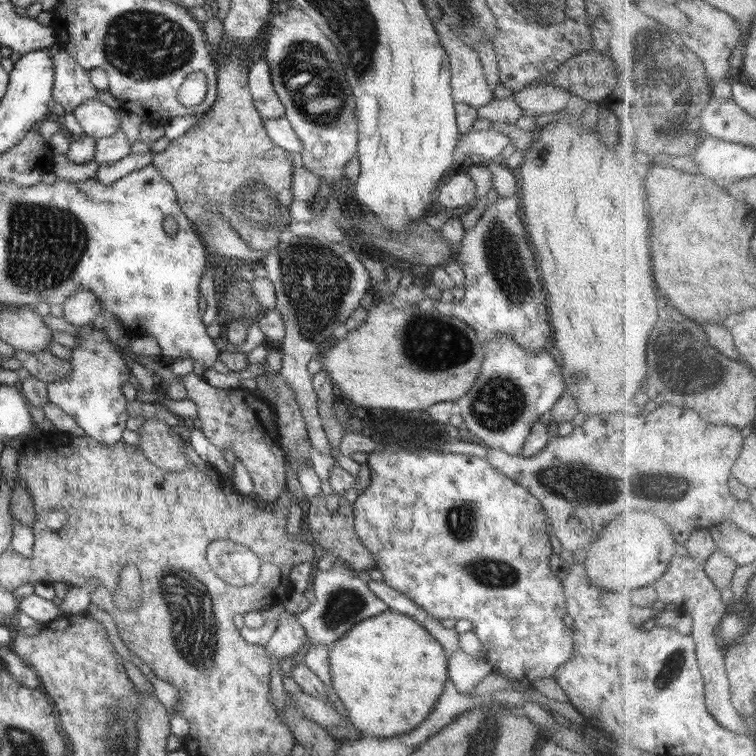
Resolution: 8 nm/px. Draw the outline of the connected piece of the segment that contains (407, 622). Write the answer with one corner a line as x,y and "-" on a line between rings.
390,610
357,622
344,638
339,638
331,646
329,661
332,690
344,702
349,724
360,730
362,735
381,739
394,738
420,726
434,710
449,680
448,656
444,647
417,620

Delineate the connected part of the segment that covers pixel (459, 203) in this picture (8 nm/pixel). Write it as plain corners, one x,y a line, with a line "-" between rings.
459,171
440,188
438,204
445,206
448,211
461,211
465,209
476,196
476,187
472,177
463,171

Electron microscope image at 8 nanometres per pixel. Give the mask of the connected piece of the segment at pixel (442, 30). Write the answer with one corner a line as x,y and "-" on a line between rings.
432,20
450,61
450,87
454,102
463,102
478,109
498,99
488,85
479,54
466,44
444,20

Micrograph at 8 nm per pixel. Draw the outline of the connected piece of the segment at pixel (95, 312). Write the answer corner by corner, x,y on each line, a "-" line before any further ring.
76,291
63,305
64,320
74,327
86,327
100,322
101,305
91,291

